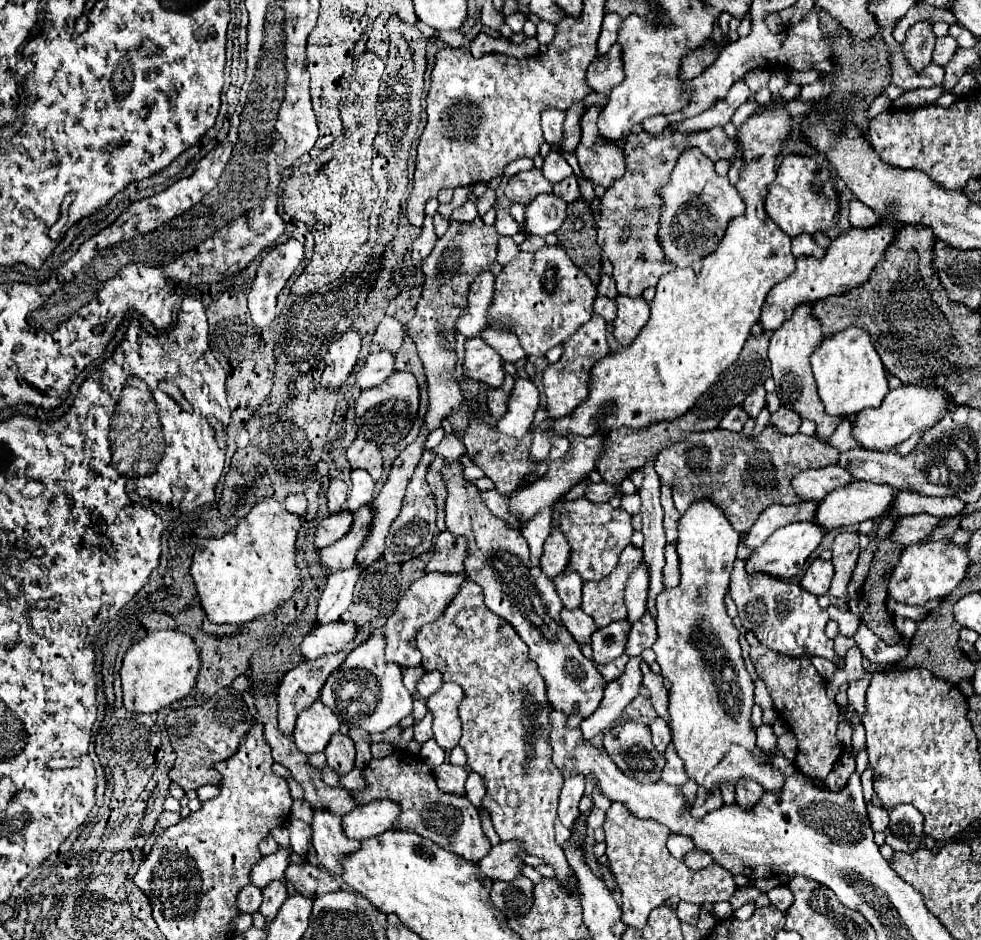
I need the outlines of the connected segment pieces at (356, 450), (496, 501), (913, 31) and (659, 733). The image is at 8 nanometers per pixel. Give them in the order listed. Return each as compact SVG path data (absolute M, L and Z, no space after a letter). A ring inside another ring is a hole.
M357 436L353 444L347 450L347 460L351 468L363 468L371 474L373 480L381 478L383 472L383 456L377 444L365 440L363 436Z
M489 490L489 492L481 492L481 500L485 502L485 506L497 516L497 518L501 518L501 516L505 516L505 496L501 498L501 496L497 496L497 492L495 490Z
M929 22L913 24L907 30L907 38L901 44L905 60L913 66L915 72L923 72L925 66L931 64L931 52L935 46L935 34L931 32Z
M655 716L655 720L649 724L649 730L651 730L651 734L653 734L653 744L655 744L657 750L663 754L665 748L669 746L669 742L671 742L671 732L669 732L667 722L665 722L661 716Z

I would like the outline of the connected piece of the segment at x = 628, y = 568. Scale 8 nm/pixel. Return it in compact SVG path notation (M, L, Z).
M629 544L621 552L619 564L613 568L613 572L609 576L605 576L597 582L583 584L581 610L585 610L599 628L607 626L615 620L627 618L623 592L625 592L631 572L639 566L641 566L641 548L635 548L633 544Z

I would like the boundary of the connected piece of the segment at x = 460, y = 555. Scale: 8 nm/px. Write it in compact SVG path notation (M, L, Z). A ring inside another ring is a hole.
M447 530L439 532L433 556L425 568L425 572L461 572L467 558L467 538L451 536Z

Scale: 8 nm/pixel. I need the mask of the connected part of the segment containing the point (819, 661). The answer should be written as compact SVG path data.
M819 656L811 658L811 663L815 666L819 674L825 679L829 679L836 671L836 666L833 662Z

